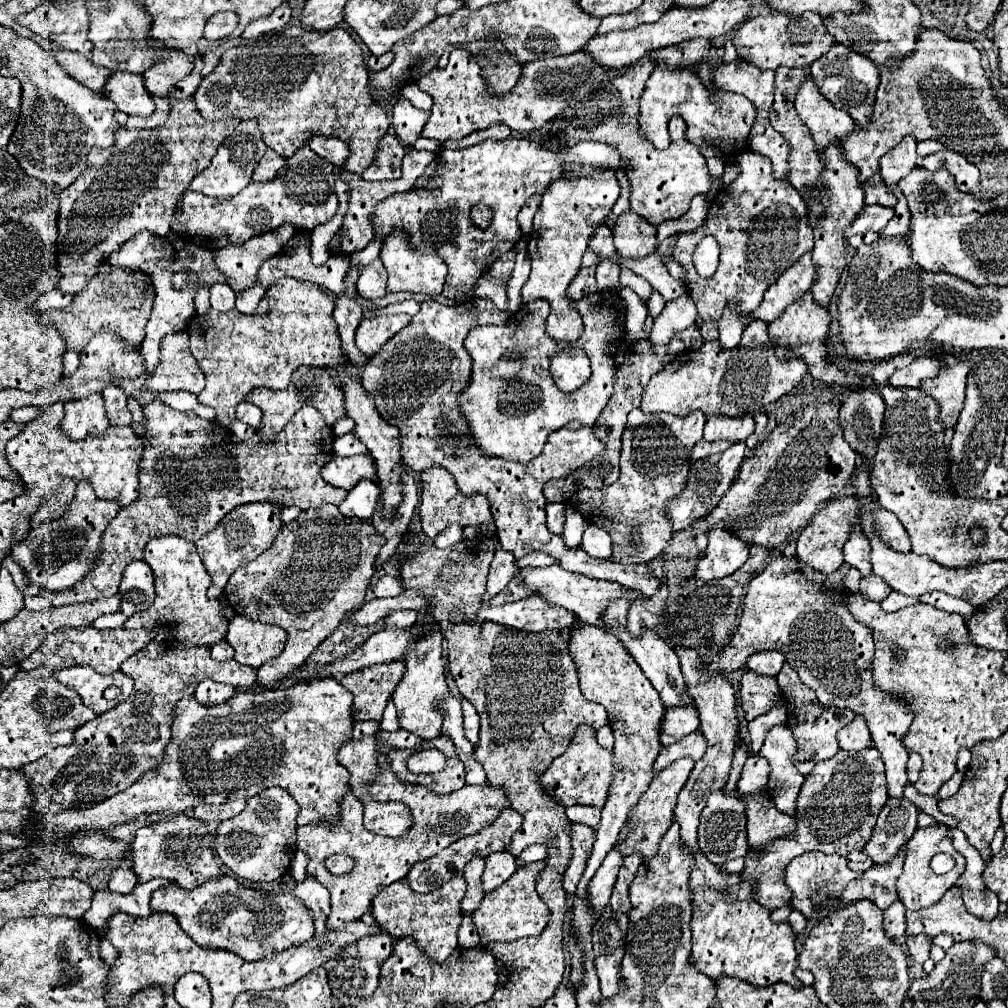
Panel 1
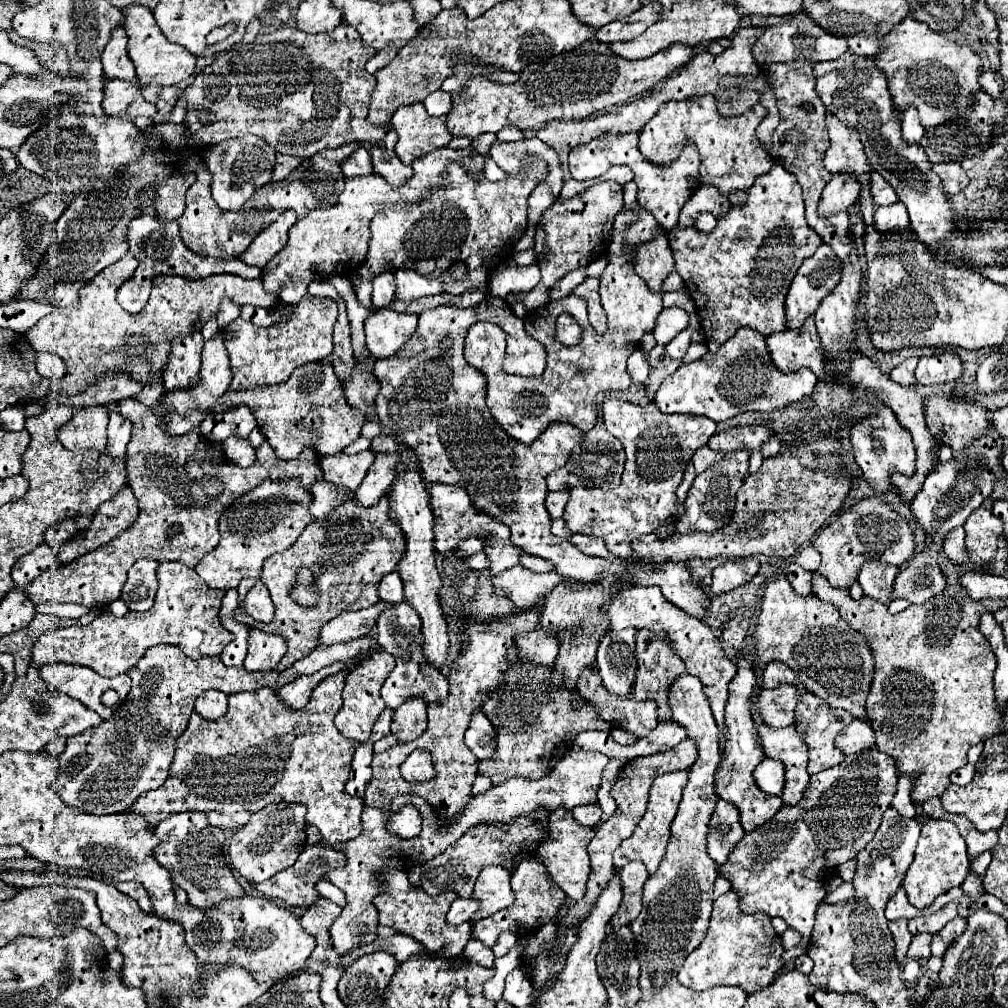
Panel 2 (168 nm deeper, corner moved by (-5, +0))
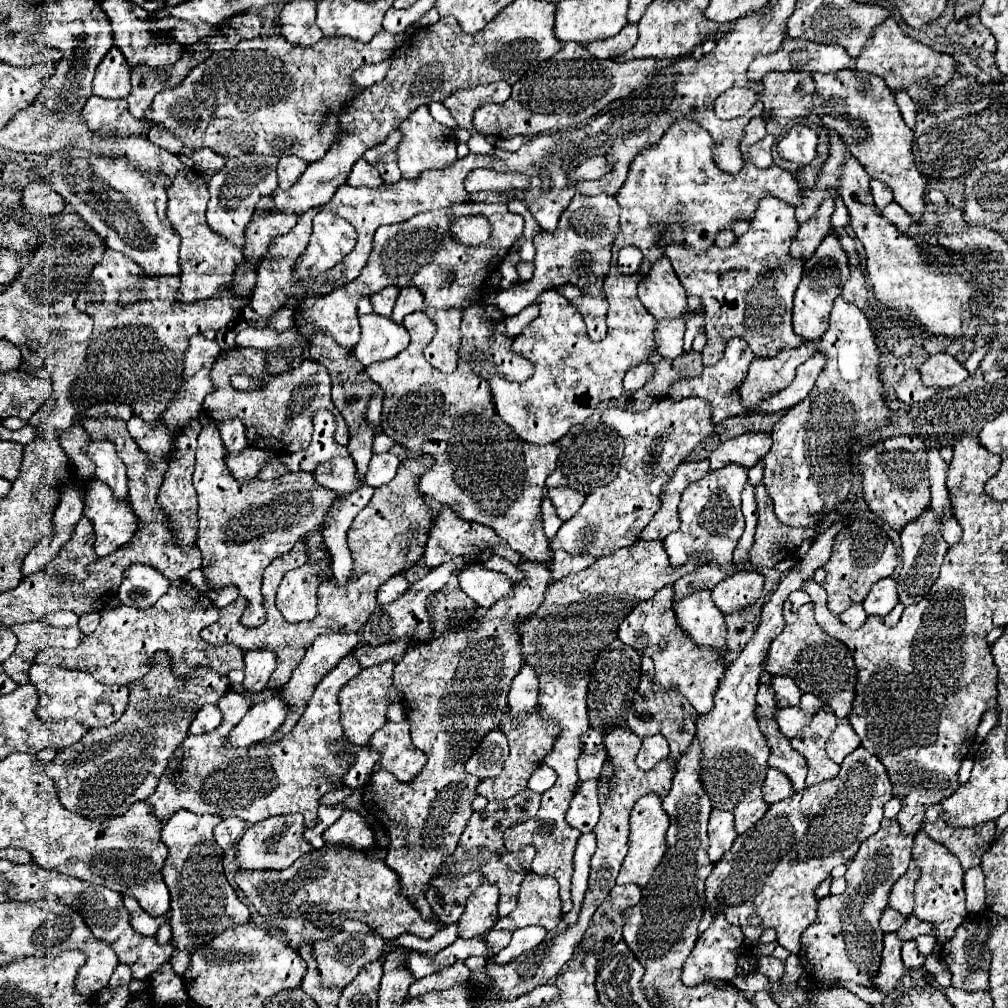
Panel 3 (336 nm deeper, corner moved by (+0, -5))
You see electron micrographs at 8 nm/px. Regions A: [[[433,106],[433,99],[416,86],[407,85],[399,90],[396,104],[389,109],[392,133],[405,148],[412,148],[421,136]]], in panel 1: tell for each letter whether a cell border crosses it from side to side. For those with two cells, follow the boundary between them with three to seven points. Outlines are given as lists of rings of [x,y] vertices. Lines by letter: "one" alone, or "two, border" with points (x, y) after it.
A: two, border (399, 95), (407, 97), (418, 108), (425, 109), (428, 112)

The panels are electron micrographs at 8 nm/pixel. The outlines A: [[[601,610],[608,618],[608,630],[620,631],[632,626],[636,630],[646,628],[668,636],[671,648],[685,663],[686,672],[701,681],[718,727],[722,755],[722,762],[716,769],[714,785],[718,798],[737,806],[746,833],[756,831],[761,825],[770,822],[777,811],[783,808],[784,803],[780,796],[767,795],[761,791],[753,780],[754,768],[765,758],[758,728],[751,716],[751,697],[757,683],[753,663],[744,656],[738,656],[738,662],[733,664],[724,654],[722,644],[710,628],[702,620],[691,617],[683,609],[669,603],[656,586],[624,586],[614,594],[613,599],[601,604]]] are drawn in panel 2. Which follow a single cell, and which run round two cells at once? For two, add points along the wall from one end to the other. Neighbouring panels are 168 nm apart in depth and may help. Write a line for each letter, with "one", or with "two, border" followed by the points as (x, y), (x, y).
A: two, border (736, 664), (736, 673), (728, 684), (728, 698), (723, 711), (726, 739), (722, 755)

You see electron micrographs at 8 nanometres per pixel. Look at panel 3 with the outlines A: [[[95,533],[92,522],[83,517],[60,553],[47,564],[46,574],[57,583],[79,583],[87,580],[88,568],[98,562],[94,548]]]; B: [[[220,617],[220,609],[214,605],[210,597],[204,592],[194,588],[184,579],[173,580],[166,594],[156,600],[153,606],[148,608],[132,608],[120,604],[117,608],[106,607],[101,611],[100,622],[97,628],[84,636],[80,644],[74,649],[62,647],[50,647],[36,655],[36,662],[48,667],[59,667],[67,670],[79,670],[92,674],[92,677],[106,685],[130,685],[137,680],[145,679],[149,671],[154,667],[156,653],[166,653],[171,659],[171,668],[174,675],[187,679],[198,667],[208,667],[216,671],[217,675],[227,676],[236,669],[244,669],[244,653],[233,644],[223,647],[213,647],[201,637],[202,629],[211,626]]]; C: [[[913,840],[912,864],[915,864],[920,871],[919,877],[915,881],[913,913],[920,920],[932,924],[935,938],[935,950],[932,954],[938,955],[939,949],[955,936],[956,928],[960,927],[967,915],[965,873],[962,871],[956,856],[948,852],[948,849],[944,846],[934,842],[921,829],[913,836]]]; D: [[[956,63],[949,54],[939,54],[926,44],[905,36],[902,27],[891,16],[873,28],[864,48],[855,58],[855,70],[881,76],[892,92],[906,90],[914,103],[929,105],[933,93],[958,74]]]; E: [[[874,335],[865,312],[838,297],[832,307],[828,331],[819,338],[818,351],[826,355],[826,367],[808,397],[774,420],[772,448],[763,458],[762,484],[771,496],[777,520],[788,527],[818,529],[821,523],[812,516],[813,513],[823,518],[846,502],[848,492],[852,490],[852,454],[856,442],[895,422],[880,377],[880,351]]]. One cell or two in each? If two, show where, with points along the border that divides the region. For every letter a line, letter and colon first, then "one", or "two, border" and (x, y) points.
A: one
B: one
C: one
D: one
E: one

